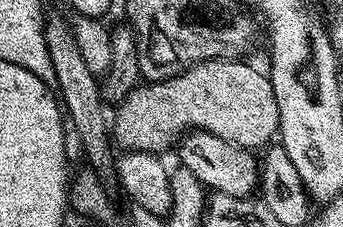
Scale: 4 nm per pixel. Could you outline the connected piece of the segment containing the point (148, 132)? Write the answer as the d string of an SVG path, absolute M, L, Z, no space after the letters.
M211 59L172 79L136 86L117 106L120 108L116 119L114 115L115 142L120 142L125 152L164 153L185 133L209 131L239 147L267 148L280 129L278 101L267 74L244 62L248 61Z

